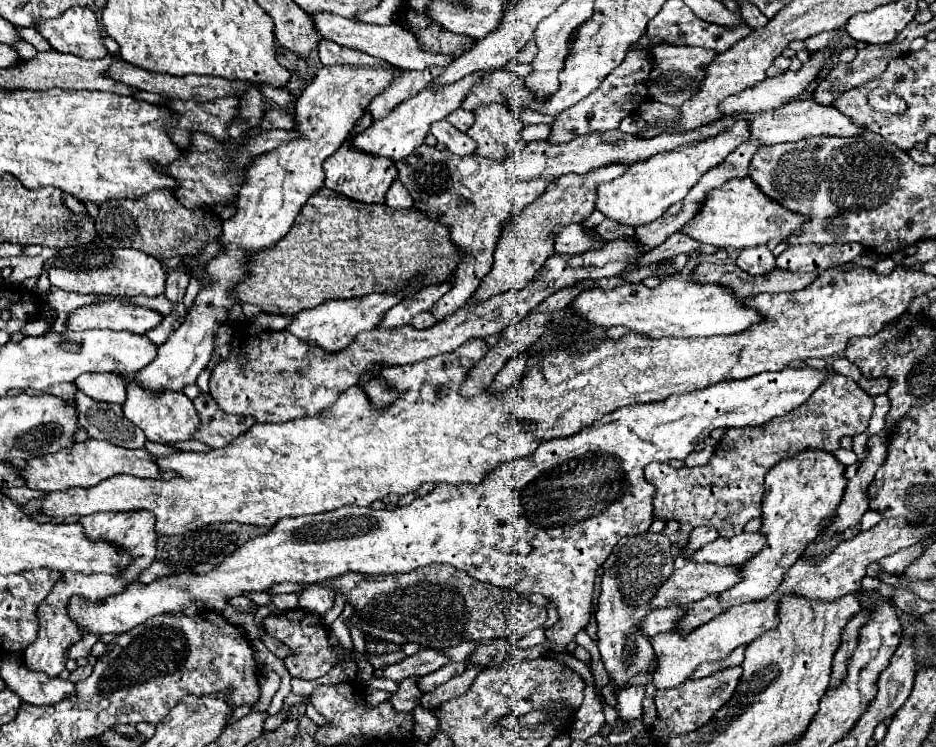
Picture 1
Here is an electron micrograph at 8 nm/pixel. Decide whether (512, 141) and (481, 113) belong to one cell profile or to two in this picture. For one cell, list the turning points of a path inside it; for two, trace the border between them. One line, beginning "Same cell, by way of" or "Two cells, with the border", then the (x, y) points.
Same cell, by way of (494, 133)

